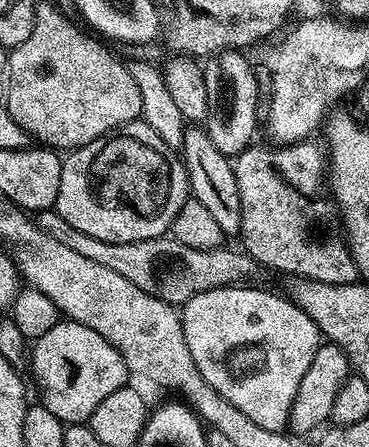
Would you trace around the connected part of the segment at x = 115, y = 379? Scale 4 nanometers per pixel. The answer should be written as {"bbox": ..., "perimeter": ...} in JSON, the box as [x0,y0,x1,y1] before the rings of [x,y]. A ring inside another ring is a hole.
{"bbox":[30,320,130,423],"perimeter":[[[62,320],[54,324],[54,328],[46,332],[46,336],[35,339],[33,346],[36,347],[33,350],[31,347],[30,358],[32,354],[32,374],[36,377],[37,388],[40,389],[39,405],[50,408],[50,412],[54,412],[54,416],[58,416],[62,423],[87,423],[94,408],[98,408],[98,404],[102,404],[102,400],[106,400],[110,392],[118,392],[118,388],[129,381],[130,375],[122,356],[105,338],[98,336],[94,328],[86,328],[86,324]]]}

